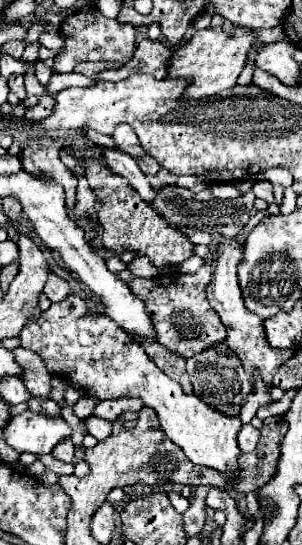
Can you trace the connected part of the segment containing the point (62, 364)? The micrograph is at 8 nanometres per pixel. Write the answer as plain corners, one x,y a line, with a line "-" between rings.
69,294
63,302
51,304
47,312
41,312
37,322
21,330
19,342
23,348
39,354
51,374
59,376
65,384
77,386
83,394
99,400
143,400
145,406
157,412
167,438
173,440
193,464
217,468
229,476
237,470
237,458
241,454
237,446
237,434
243,426
241,418
217,412
195,394
185,394
175,380
155,366
143,346
113,324
109,316
87,312
81,296

